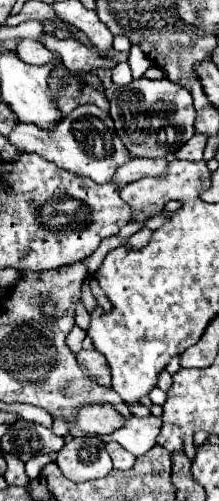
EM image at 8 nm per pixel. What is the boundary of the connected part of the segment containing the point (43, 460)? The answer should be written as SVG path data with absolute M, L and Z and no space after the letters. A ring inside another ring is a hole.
M48 454L38 455L37 457L33 457L33 459L30 459L25 463L25 470L28 477L30 479L39 477L43 467L50 462L52 462L52 460Z

